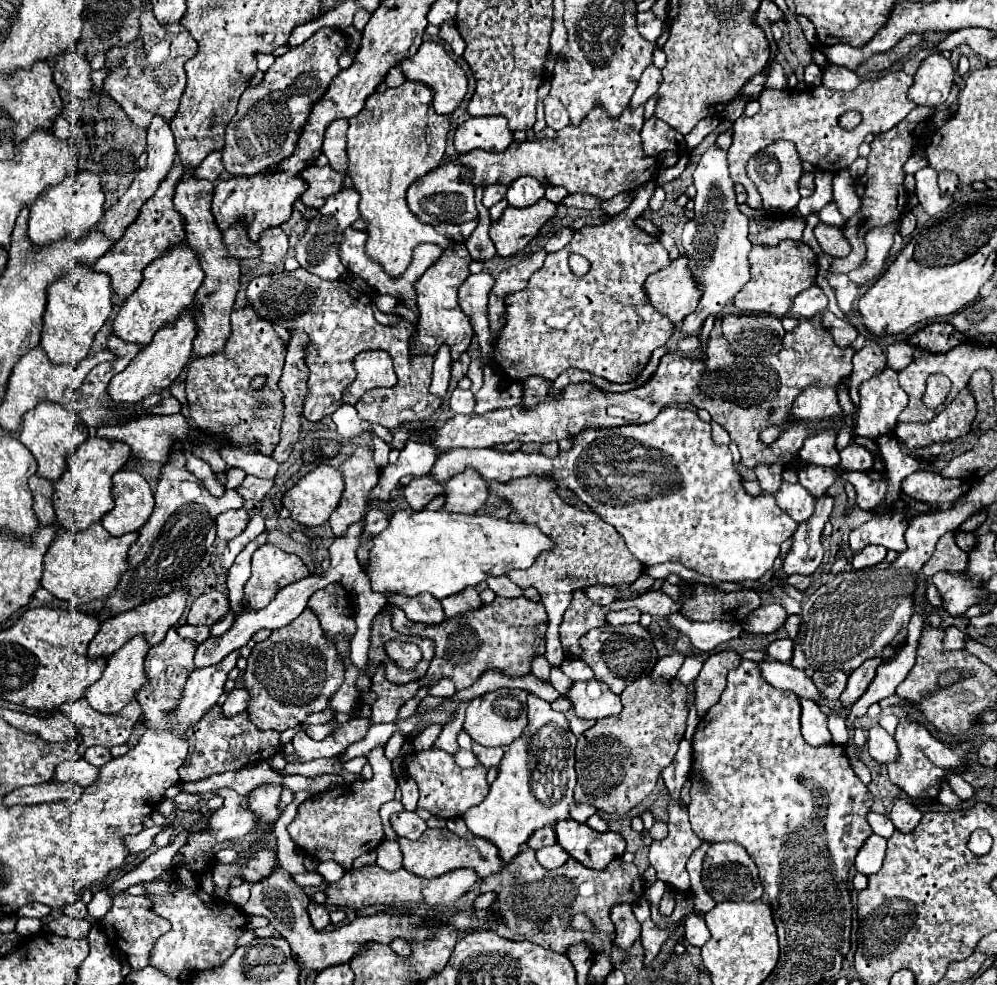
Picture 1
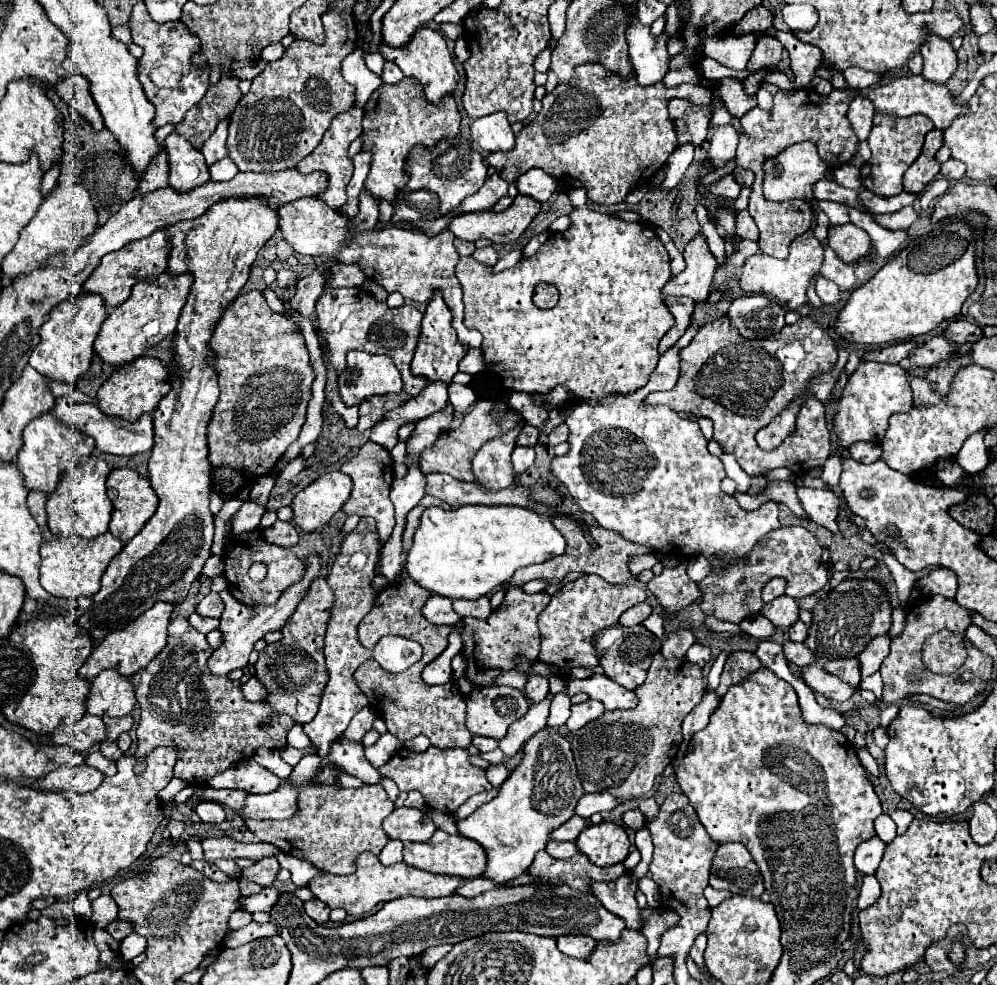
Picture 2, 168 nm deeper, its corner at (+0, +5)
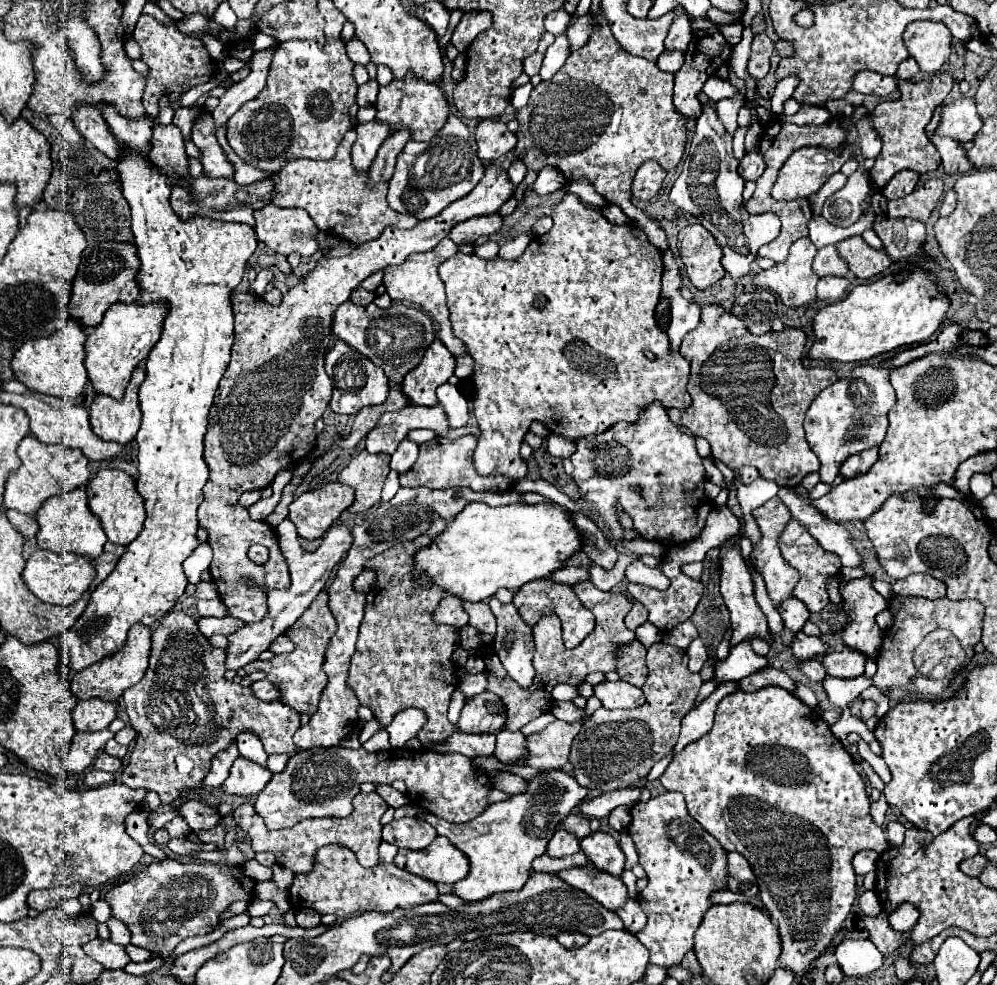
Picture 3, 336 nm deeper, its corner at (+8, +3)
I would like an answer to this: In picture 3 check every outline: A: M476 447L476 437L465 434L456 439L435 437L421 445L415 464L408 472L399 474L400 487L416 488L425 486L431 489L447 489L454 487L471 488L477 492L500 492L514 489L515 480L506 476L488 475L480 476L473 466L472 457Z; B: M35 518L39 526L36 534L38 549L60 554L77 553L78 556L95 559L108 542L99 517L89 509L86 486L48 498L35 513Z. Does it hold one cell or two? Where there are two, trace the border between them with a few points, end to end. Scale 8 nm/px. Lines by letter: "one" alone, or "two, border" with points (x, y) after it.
A: one
B: one

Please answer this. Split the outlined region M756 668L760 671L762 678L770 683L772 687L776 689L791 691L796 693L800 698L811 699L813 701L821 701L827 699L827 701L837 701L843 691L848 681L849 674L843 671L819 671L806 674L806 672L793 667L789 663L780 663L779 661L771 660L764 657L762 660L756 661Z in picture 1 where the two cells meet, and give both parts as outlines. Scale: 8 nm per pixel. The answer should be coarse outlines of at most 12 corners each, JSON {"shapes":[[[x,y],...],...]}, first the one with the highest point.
{"shapes":[[[756,661],[762,678],[800,698],[822,700],[810,676],[789,663]],[[843,671],[810,673],[822,700],[837,701],[848,681]]]}

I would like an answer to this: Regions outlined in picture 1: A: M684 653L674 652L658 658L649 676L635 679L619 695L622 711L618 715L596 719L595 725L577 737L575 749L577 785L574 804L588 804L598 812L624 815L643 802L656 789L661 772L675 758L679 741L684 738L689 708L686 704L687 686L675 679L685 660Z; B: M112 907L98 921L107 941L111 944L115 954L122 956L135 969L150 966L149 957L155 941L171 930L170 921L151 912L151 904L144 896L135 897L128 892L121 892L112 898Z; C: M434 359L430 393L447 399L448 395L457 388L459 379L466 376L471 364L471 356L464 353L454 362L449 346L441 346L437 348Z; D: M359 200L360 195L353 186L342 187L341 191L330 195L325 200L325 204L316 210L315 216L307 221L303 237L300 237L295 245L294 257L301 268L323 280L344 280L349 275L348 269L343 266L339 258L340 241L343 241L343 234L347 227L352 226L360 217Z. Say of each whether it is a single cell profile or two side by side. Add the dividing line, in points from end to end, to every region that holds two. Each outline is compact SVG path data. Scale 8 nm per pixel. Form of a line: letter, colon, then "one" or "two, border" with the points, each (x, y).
A: two, border (647, 676), (653, 680), (674, 678)
B: one
C: two, border (453, 361), (450, 381), (447, 387), (448, 394)
D: one

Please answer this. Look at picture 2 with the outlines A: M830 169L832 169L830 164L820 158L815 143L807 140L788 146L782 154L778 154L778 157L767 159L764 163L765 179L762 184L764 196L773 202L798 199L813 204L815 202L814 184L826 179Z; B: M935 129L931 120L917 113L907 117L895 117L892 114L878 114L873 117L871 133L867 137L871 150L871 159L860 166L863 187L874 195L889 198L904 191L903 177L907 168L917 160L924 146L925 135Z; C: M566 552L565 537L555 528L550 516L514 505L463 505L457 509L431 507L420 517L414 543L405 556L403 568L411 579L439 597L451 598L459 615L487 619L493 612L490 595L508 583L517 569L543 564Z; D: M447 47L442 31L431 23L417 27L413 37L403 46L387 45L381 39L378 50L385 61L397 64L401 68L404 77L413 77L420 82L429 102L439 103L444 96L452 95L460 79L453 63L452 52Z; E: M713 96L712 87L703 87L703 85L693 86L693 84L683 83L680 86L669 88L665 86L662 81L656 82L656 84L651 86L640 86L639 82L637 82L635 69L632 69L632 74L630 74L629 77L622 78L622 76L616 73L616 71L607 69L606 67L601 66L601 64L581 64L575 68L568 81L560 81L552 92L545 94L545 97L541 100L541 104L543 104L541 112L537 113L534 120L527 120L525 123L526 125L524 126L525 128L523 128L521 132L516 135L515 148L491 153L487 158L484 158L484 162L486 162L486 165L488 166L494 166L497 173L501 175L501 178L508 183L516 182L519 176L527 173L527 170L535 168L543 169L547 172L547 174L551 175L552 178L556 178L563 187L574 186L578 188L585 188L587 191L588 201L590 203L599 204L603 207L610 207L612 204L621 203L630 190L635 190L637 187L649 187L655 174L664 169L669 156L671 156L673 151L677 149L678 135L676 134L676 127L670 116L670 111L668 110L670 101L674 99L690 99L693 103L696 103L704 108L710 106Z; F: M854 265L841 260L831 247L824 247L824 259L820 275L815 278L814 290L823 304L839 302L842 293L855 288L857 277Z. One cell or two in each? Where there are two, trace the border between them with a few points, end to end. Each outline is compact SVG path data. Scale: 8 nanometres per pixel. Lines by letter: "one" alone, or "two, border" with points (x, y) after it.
A: one
B: one
C: two, border (489, 597), (484, 595), (476, 599), (457, 598), (453, 601)
D: one
E: one
F: two, border (819, 275), (830, 279), (842, 292)

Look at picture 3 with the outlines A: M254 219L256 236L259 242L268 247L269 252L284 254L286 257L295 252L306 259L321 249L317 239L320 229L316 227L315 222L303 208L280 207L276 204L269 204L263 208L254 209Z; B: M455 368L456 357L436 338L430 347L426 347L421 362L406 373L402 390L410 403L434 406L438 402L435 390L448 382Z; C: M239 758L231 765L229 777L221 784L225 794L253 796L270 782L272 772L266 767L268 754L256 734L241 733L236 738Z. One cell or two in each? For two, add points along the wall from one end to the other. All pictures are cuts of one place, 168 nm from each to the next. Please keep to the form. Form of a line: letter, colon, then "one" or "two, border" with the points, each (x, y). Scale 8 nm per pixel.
A: one
B: one
C: two, border (240, 756), (253, 761), (265, 767)

